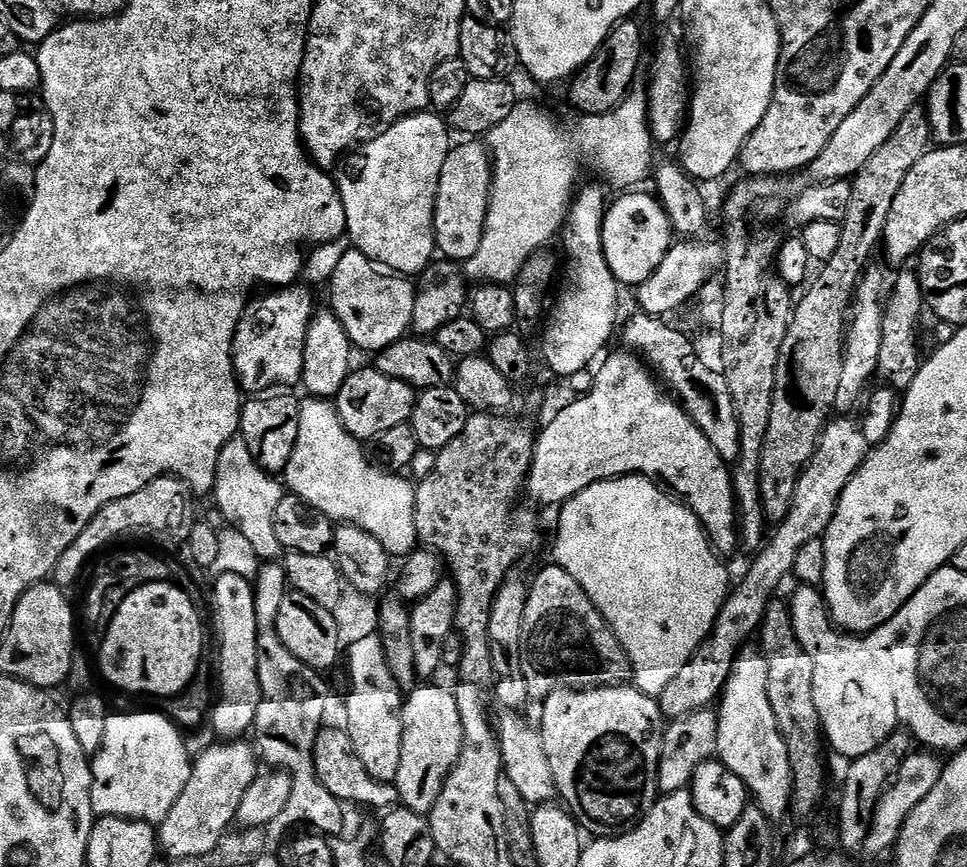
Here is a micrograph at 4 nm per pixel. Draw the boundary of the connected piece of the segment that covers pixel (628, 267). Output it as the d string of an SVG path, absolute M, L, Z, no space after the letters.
M634 190L623 193L613 205L605 211L602 246L606 254L606 262L621 284L639 286L658 270L674 240L672 224L659 199L651 193Z

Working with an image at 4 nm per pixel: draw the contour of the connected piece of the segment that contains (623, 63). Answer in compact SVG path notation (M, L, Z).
M629 18L618 24L606 38L606 42L590 58L585 68L581 68L570 81L568 96L574 107L584 116L601 116L616 108L630 90L636 73L641 71L640 59L644 56L644 32L636 25L635 19Z

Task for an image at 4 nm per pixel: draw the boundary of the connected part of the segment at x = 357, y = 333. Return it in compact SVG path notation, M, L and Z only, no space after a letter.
M350 250L342 254L330 281L330 311L345 327L346 334L357 349L369 354L381 352L386 346L405 339L412 327L416 286L411 279L381 270L366 254Z

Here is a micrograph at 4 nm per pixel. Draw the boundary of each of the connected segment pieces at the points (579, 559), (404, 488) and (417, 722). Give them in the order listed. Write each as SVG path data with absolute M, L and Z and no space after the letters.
M620 476L617 480L600 480L597 484L586 486L586 490L582 490L574 498L567 500L559 512L560 521L556 524L556 545L552 548L553 554L556 555L553 556L554 562L559 568L566 570L566 574L570 574L570 578L574 578L574 582L578 582L578 586L582 586L582 590L586 590L586 594L594 602L594 606L612 627L612 633L620 639L620 645L623 646L628 660L632 663L634 686L645 696L660 697L666 690L666 686L670 686L670 682L674 682L674 676L678 674L678 670L682 670L682 666L686 666L686 662L690 662L693 654L712 633L712 627L716 625L720 608L728 599L730 591L727 566L720 561L723 559L709 542L707 531L700 523L699 518L689 508L675 503L667 492L661 490L651 480L647 480L645 476Z
M308 398L301 403L298 442L282 476L291 495L322 510L322 514L326 514L334 522L341 525L353 524L354 527L361 528L382 544L389 557L407 558L417 551L418 541L414 526L415 487L411 483L408 485L403 480L403 475L393 474L373 463L366 455L361 441L353 438L346 426L342 426L340 416L327 399Z
M418 686L415 687L412 691L412 701L410 699L403 705L403 712L401 714L402 726L404 729L402 730L402 748L401 748L401 761L398 763L398 772L396 779L394 781L394 786L398 790L398 794L400 795L400 804L403 807L409 808L410 810L414 810L417 812L419 816L428 816L432 811L432 807L438 802L438 798L442 794L442 790L446 786L446 782L448 781L448 776L452 772L452 767L458 762L458 758L462 754L462 750L464 749L464 731L462 730L462 714L458 714L458 702L456 701L455 695L451 691L448 692L444 688L428 688L432 686Z

